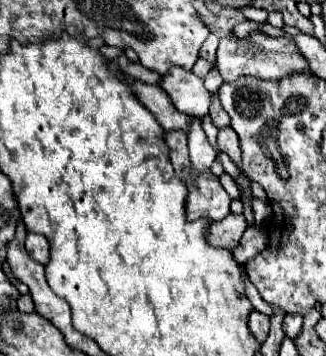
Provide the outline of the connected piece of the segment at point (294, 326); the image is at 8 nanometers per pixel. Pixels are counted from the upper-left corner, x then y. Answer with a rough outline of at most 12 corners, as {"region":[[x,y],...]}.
{"region":[[286,314],[282,328],[288,338],[302,332],[298,314]]}

